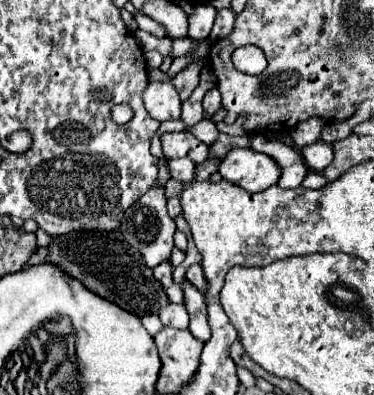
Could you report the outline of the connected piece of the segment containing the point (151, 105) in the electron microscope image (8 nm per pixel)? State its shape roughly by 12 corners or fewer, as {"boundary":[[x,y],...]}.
{"boundary":[[149,82],[143,100],[159,122],[181,118],[169,82]]}

